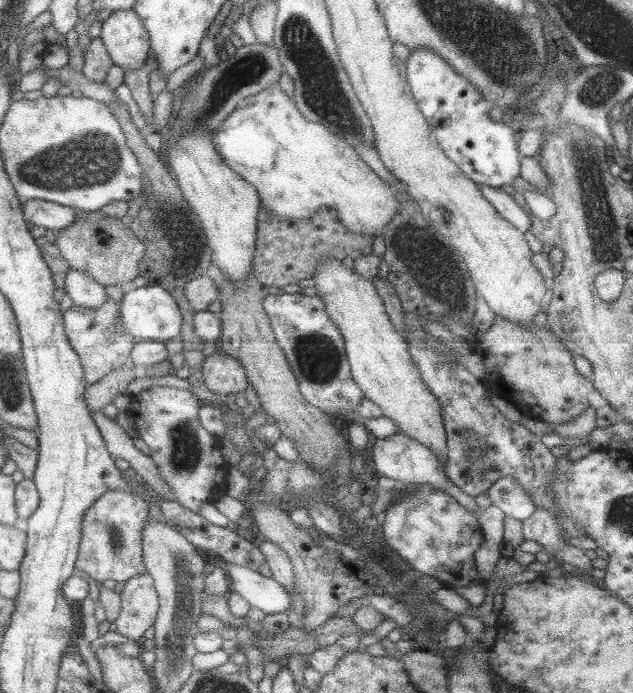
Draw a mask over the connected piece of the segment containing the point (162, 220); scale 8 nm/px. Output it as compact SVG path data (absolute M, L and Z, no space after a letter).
M121 100L117 104L111 102L109 107L121 122L128 139L128 145L141 162L143 176L145 176L145 187L138 200L140 211L130 224L135 234L147 244L147 252L145 252L142 264L149 272L155 274L156 285L163 286L167 291L173 293L182 308L184 323L180 336L184 347L181 352L184 354L185 361L193 375L202 377L203 366L207 357L204 354L206 347L202 345L205 340L195 331L194 318L197 311L187 298L185 290L193 280L214 271L213 264L215 263L213 256L211 256L212 248L209 246L209 236L203 228L199 214L195 212L195 208L184 196L183 189L179 185L179 179L175 178L175 172L171 171L171 164L165 160L165 154L155 152L145 142L145 136L134 123L129 106Z

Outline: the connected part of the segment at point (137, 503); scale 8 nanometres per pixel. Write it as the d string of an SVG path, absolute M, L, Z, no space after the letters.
M124 491L104 495L88 512L83 522L83 537L77 570L83 570L92 580L129 582L134 576L147 574L144 562L144 534L149 519L149 504L143 498Z

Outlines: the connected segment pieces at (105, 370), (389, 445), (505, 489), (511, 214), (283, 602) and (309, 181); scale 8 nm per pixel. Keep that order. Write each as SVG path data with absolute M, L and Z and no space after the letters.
M107 295L107 302L101 308L83 308L83 306L74 304L64 312L64 320L66 333L70 337L73 348L79 353L89 386L130 364L131 354L139 341L129 333L117 331L119 327L115 327L116 323L119 322L119 326L121 326L121 305L119 302L112 300Z
M397 432L389 437L376 438L372 452L374 466L380 476L392 478L397 485L405 488L409 488L412 485L418 485L419 487L426 485L443 490L453 496L462 508L471 510L471 512L478 509L474 504L474 498L462 492L450 480L446 472L446 465L439 462L438 454L433 452L429 446L413 440L411 436Z
M509 476L498 478L487 494L491 505L500 509L505 517L517 521L525 521L536 510L526 491Z
M475 184L479 191L482 192L485 197L494 208L498 211L499 216L502 216L505 220L510 221L511 224L519 230L519 232L527 232L529 230L529 224L533 221L531 215L527 212L526 208L521 208L514 201L514 198L509 194L506 194L499 188L491 188L483 184Z
M225 562L223 568L231 575L231 589L242 594L251 606L260 608L268 615L289 610L291 593L275 577L263 576L253 568L231 562Z
M280 83L270 87L264 97L262 94L257 94L256 102L253 101L251 105L237 107L214 132L215 149L227 164L255 185L261 195L261 204L267 207L269 213L279 215L281 220L309 219L319 213L319 209L329 207L339 211L341 221L351 231L384 238L387 225L401 207L401 200L395 196L395 189L383 182L357 154L357 150L341 136L336 136L327 125L307 119L294 99L281 89Z

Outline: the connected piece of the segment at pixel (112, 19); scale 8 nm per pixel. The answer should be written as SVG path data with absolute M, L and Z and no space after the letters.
M134 10L113 12L102 24L100 38L114 65L125 72L143 69L152 50L150 33Z

